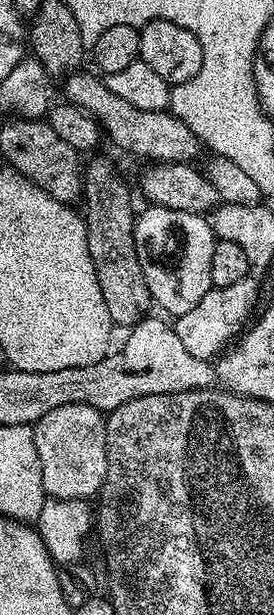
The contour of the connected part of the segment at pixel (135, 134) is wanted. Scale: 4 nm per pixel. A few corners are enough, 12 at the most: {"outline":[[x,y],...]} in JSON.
{"outline":[[87,70],[62,81],[66,103],[123,152],[185,164],[199,140],[169,110],[137,110]]}

